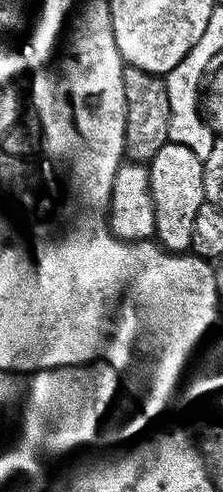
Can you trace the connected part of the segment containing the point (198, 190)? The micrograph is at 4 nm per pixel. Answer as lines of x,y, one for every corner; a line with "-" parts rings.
167,141
147,166
149,188
153,196
155,238
160,246
172,252
187,252
193,240
193,223
204,202
203,159
197,157
185,144

